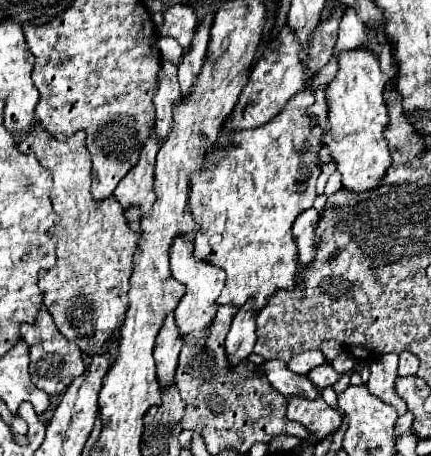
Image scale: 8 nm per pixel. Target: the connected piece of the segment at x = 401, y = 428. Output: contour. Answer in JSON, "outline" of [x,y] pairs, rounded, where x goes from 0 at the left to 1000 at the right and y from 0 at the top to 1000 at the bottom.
{"outline":[[[940,904],[935,912],[926,912],[912,947],[916,947],[916,961],[926,961],[926,956],[940,952],[940,947],[963,952],[963,947],[958,947],[958,908],[954,908],[954,904]]]}

